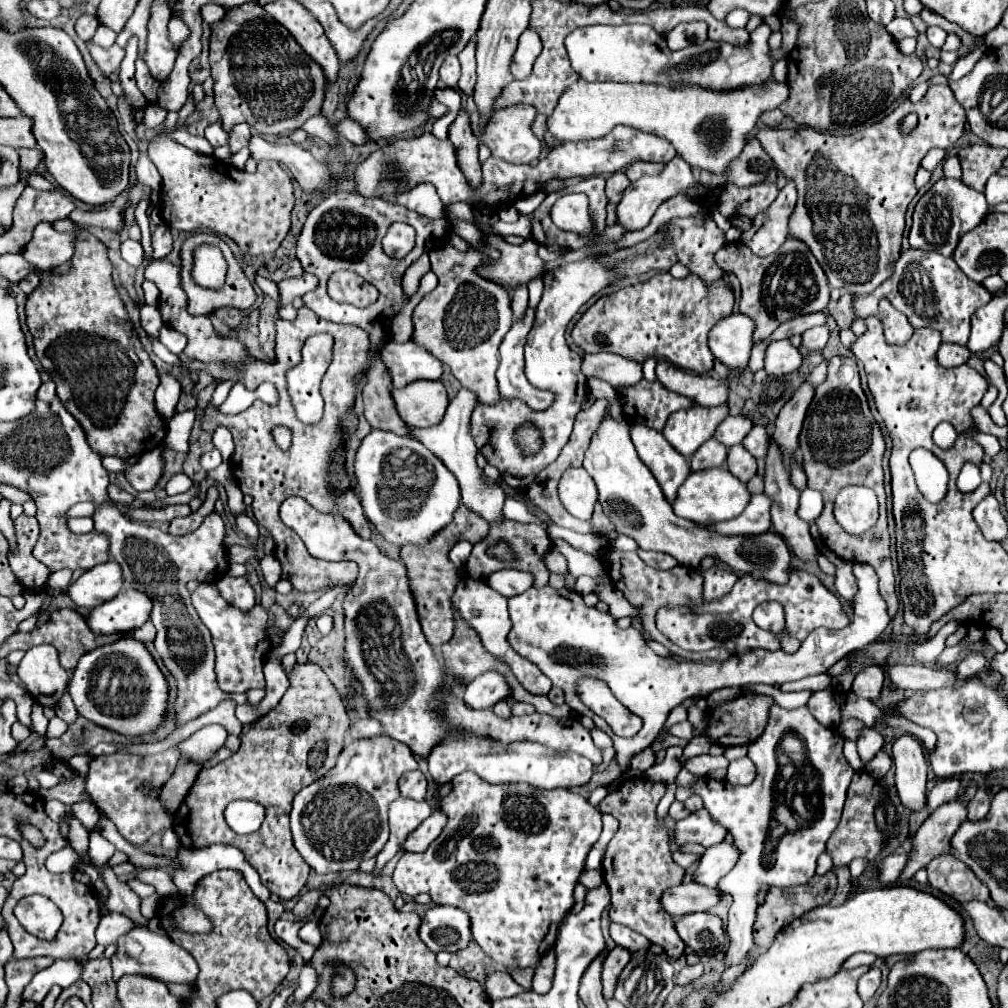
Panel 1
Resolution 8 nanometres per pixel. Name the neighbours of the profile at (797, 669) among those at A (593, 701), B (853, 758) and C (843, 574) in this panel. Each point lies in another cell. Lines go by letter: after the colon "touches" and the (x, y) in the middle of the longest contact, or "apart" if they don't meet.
A: touches (617, 700)
B: apart
C: touches (856, 582)

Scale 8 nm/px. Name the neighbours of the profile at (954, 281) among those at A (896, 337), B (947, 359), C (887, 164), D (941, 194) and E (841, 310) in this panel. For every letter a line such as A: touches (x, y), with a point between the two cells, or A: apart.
A: touches (896, 309)
B: touches (954, 343)
C: touches (887, 279)
D: touches (932, 250)
E: touches (853, 308)

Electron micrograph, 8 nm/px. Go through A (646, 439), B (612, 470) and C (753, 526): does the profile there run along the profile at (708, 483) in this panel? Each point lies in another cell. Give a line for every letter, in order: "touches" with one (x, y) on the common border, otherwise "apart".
A: touches (680, 486)
B: touches (682, 516)
C: touches (735, 517)

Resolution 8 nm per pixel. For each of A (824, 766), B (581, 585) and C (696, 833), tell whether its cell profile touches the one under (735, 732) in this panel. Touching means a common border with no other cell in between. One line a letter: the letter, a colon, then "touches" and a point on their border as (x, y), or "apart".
A: touches (765, 725)
B: apart
C: apart

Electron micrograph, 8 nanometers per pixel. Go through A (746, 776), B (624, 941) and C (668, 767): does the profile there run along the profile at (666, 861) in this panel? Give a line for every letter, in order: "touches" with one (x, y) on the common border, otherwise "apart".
A: apart
B: touches (634, 930)
C: touches (653, 781)

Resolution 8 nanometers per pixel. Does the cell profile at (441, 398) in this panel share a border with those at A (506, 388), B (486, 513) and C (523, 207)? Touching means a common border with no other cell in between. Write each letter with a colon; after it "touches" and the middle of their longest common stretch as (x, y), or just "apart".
A: apart
B: touches (434, 424)
C: apart

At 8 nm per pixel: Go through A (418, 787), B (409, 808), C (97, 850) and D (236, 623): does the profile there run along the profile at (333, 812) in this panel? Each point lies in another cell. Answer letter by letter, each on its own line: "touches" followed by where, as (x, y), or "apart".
A: touches (401, 777)
B: touches (388, 827)
C: apart
D: apart

